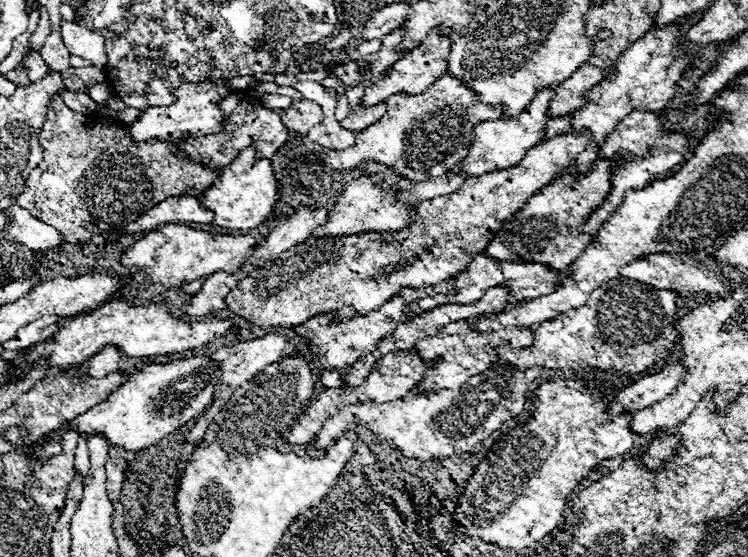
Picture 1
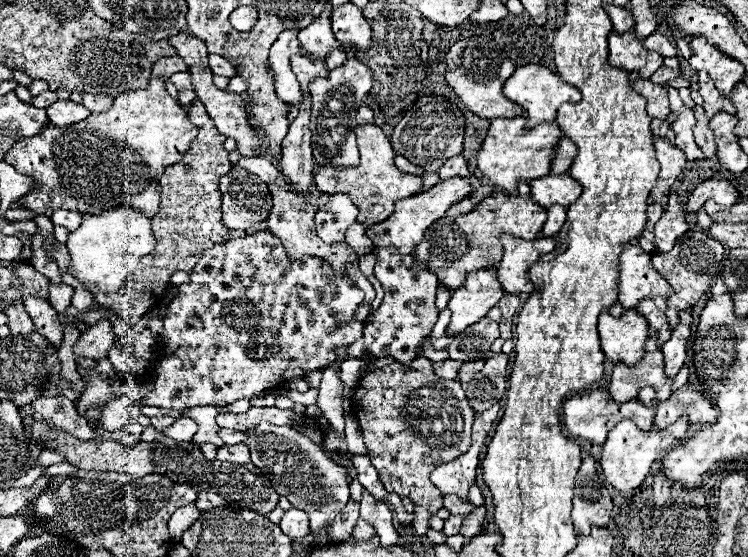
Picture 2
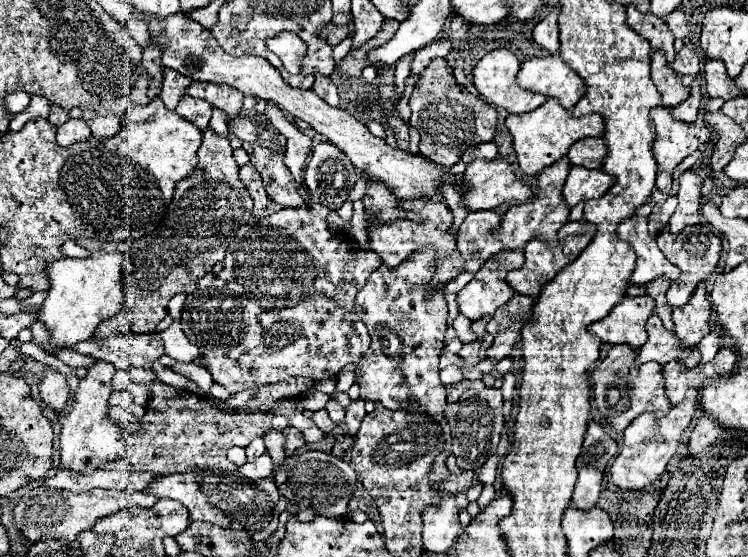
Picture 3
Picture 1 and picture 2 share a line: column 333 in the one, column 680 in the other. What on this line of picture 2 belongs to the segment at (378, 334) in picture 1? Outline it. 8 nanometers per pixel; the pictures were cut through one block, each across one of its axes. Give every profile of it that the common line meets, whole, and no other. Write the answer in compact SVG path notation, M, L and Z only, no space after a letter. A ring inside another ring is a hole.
M690 310L680 312L680 324L672 330L670 340L660 348L662 354L664 354L664 360L666 360L664 374L670 376L670 378L674 378L680 372L680 368L684 366L686 344L688 344L688 338L690 338L690 324L692 324Z

